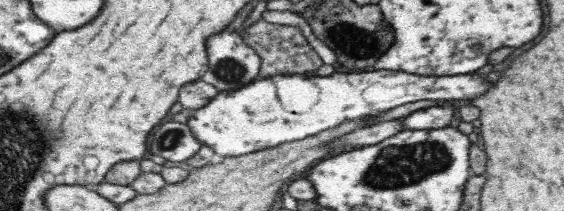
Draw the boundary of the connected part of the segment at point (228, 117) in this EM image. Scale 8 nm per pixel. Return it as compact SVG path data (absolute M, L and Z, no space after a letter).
M369 70L366 72L334 72L327 76L304 77L303 74L257 78L233 91L218 91L209 103L191 111L187 125L201 145L209 145L217 155L239 157L259 149L298 142L325 129L361 120L375 113L395 109L405 103L433 99L475 99L485 93L491 83L476 72L465 75L422 76L404 71Z

